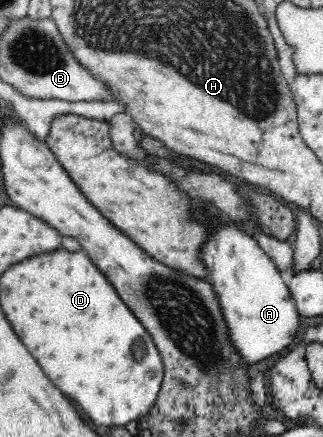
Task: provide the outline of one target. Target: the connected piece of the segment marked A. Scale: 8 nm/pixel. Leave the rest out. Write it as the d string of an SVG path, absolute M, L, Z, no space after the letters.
M220 230L202 254L211 269L208 281L218 290L231 338L251 364L290 351L304 322L280 270L257 241L240 230Z

